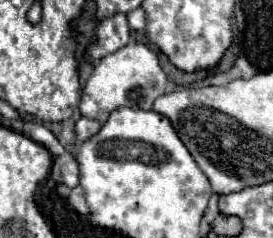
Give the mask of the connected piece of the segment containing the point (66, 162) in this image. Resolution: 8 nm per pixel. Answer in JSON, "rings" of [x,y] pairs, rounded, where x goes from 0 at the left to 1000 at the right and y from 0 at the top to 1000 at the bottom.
{"rings":[[[253,639],[201,655],[194,706],[187,706],[187,748],[216,773],[245,773],[253,790],[275,790],[289,773],[289,706]]]}

